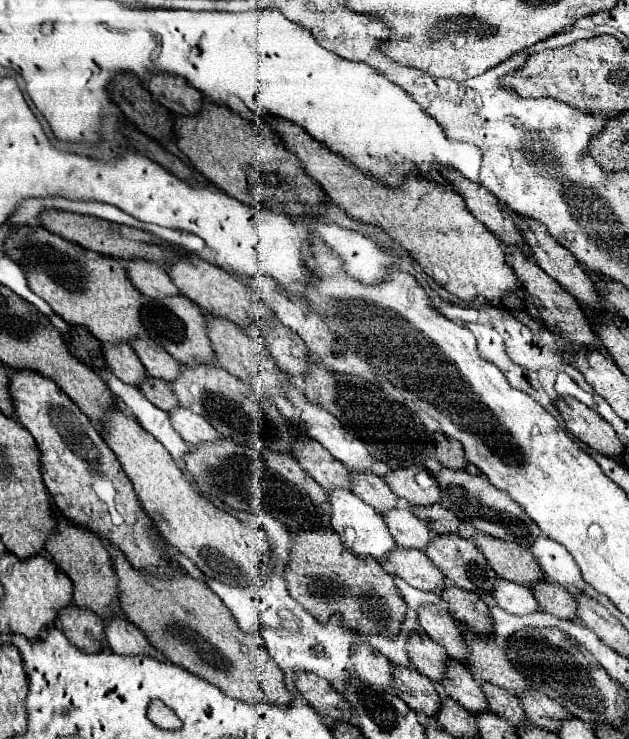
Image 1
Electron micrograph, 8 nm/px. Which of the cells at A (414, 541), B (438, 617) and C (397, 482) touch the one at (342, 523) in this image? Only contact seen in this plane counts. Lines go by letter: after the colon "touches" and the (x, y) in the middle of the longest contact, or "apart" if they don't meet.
A: touches (389, 531)
B: apart
C: apart

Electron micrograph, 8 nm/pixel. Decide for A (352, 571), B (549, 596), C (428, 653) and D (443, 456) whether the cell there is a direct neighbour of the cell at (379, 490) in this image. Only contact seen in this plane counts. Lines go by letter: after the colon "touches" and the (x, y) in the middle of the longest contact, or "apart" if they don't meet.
A: apart
B: apart
C: apart
D: apart

